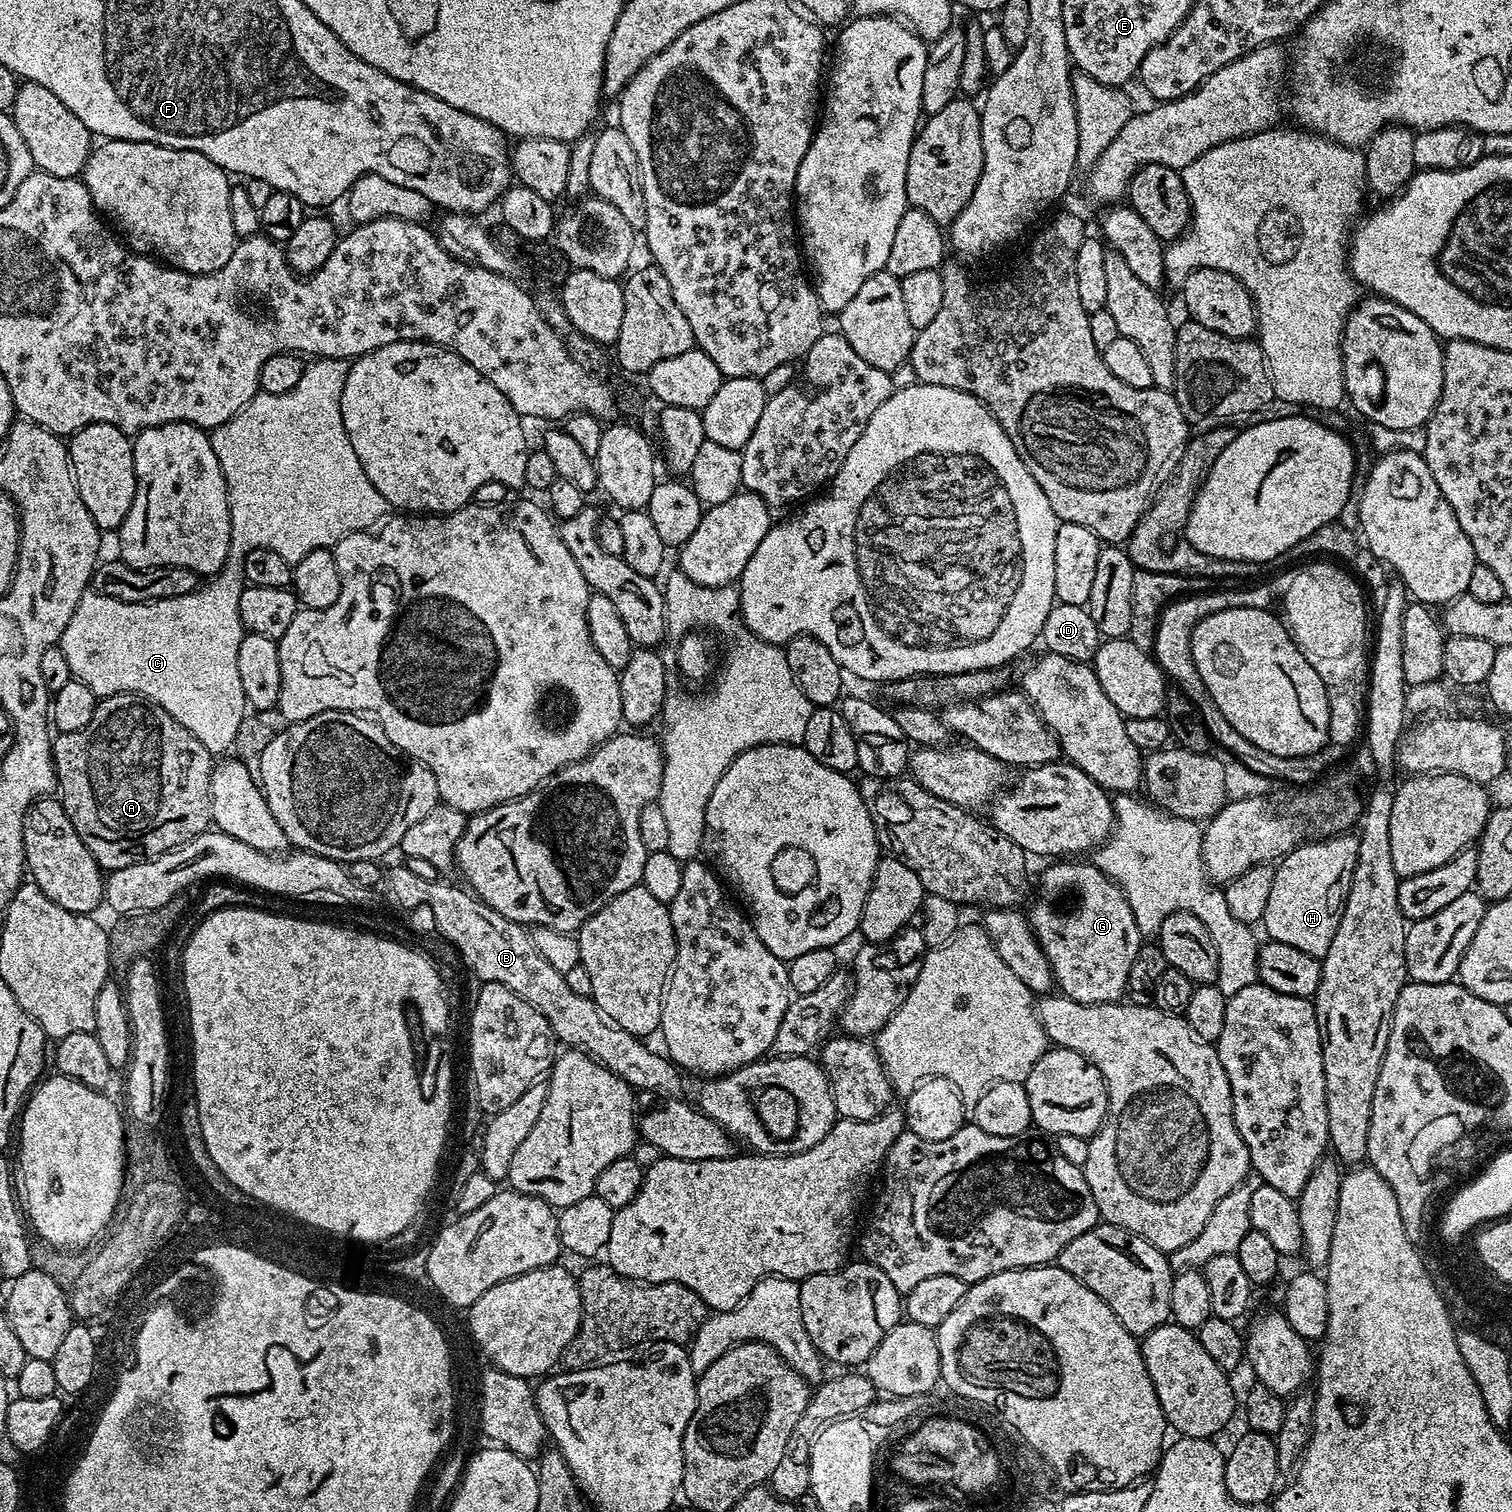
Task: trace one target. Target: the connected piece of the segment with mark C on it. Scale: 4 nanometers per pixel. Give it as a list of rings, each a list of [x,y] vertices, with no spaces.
[[[316,358],[305,367],[302,378],[298,378],[298,386],[294,390],[286,390],[286,394],[270,394],[269,392],[258,391],[250,402],[234,418],[230,418],[222,426],[211,429],[210,446],[214,446],[214,455],[218,457],[218,466],[222,466],[226,486],[228,487],[228,505],[230,506],[230,550],[228,560],[224,564],[224,569],[216,573],[207,581],[208,584],[190,594],[182,594],[174,598],[162,598],[161,600],[151,600],[145,604],[135,604],[134,602],[118,602],[118,598],[110,598],[106,594],[95,590],[89,590],[82,594],[74,614],[70,614],[70,622],[66,622],[66,630],[61,634],[58,647],[62,654],[66,654],[66,662],[70,666],[73,677],[81,680],[86,686],[90,686],[92,693],[97,698],[105,696],[117,696],[120,692],[134,692],[137,696],[143,696],[145,700],[153,700],[162,710],[166,710],[206,750],[213,754],[231,749],[236,742],[238,728],[246,715],[246,701],[242,690],[242,678],[238,678],[238,646],[242,646],[246,635],[246,629],[242,618],[238,614],[238,598],[242,598],[242,590],[246,586],[244,578],[244,559],[250,550],[265,548],[274,550],[278,554],[287,556],[293,561],[306,558],[310,550],[322,550],[323,548],[335,548],[336,543],[346,534],[351,532],[362,532],[379,525],[385,519],[390,506],[378,490],[374,490],[374,482],[366,478],[366,470],[362,470],[362,462],[358,462],[358,454],[354,454],[354,446],[350,446],[350,434],[346,434],[346,426],[342,426],[342,386],[346,386],[346,374],[350,364],[347,360],[325,360]]]

